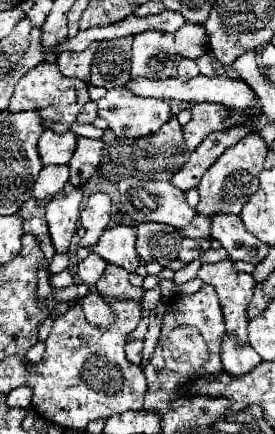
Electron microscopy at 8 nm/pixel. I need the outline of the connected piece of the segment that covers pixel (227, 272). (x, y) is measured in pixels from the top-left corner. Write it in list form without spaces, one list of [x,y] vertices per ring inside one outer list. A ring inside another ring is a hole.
[[[225,259],[213,265],[201,265],[197,277],[203,283],[209,283],[215,287],[221,307],[223,307],[223,315],[225,315],[225,327],[227,327],[227,335],[247,343],[247,307],[249,301],[253,297],[255,291],[255,279],[249,273],[237,271],[233,261]]]

